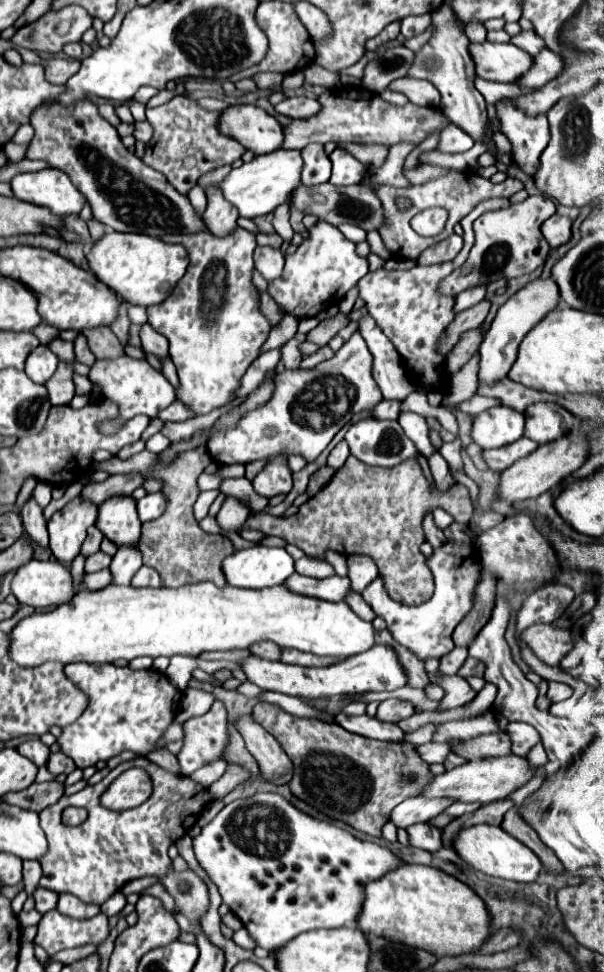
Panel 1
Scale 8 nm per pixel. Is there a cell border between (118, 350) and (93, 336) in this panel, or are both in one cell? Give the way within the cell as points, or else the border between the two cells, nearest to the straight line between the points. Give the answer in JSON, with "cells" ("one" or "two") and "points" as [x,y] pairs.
{"cells":"one","points":[[106,347]]}

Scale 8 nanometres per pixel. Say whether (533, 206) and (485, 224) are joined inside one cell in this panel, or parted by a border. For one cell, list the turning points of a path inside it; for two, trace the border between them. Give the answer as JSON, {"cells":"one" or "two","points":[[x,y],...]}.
{"cells":"one","points":[[501,224]]}

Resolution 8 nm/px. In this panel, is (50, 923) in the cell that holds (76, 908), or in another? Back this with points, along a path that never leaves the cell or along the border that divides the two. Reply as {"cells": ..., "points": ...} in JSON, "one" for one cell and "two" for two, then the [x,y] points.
{"cells":"two","points":[[57,908],[64,915],[69,915],[70,917],[76,919],[87,919],[96,916],[98,915],[98,913],[101,912]]}

